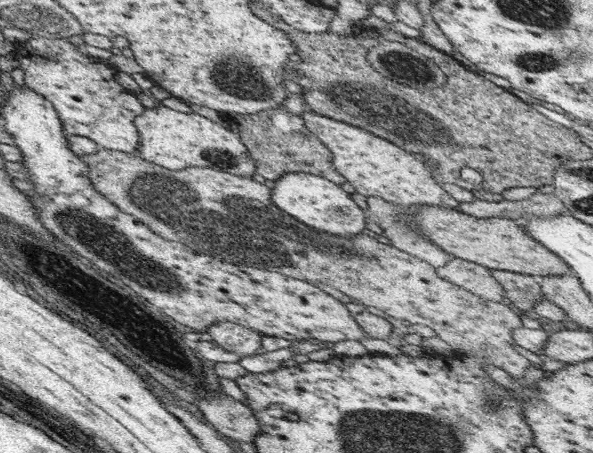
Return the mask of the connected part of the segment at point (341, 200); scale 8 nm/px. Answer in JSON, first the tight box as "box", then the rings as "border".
{"box":[271,172,366,238],"border":[[[288,172],[271,184],[271,200],[280,210],[296,218],[298,222],[340,238],[352,238],[361,234],[366,218],[362,210],[341,186],[322,176],[302,172]]]}

